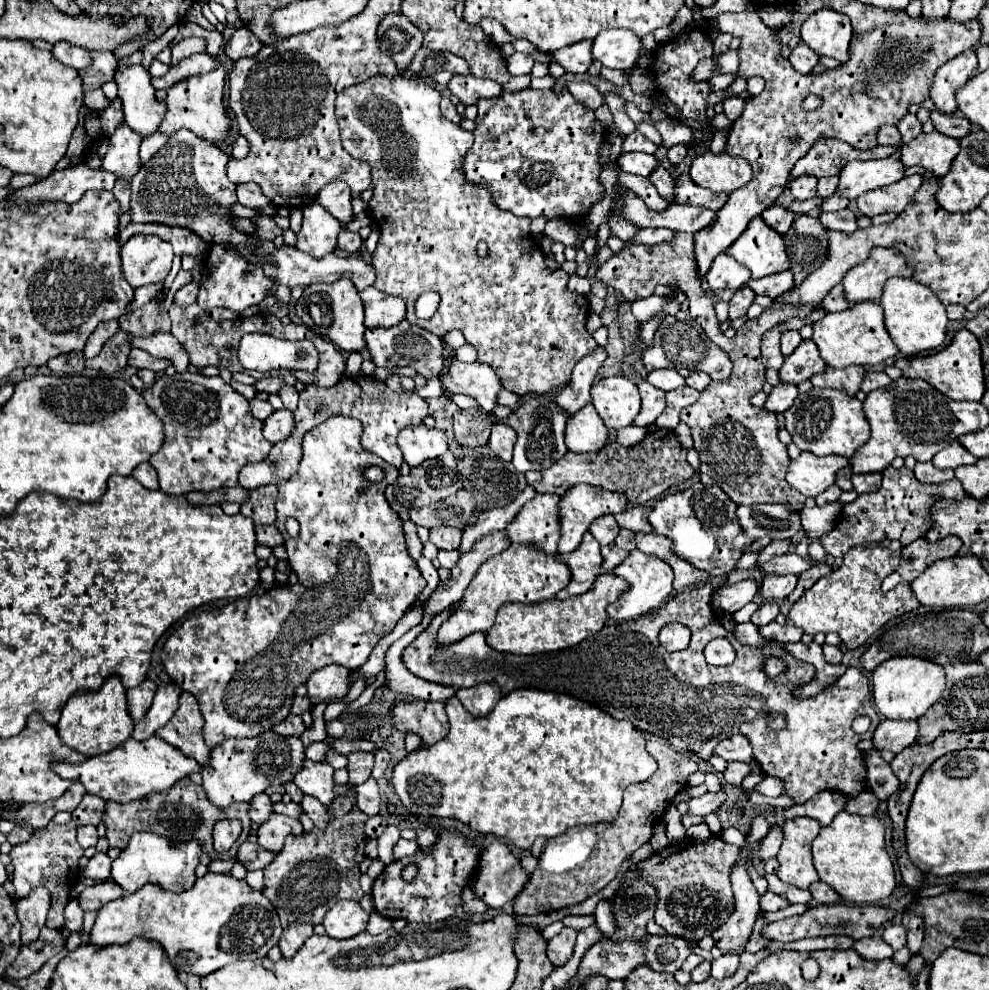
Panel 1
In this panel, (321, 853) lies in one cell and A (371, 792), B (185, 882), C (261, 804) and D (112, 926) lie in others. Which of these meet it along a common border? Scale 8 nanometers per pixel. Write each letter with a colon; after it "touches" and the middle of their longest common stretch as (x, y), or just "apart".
A: touches (361, 810)
B: apart
C: apart
D: touches (273, 906)

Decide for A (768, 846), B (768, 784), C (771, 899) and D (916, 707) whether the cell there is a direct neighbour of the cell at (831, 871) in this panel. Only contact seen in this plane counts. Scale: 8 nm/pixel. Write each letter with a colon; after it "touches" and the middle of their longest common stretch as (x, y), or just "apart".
A: apart
B: apart
C: apart
D: apart

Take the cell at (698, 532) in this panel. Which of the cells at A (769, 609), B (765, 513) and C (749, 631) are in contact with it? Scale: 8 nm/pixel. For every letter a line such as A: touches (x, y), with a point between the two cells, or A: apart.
A: apart
B: touches (740, 526)
C: apart

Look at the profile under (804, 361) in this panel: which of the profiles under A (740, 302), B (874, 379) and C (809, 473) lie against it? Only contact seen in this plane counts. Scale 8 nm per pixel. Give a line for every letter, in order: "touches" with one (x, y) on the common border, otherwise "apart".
A: apart
B: apart
C: apart

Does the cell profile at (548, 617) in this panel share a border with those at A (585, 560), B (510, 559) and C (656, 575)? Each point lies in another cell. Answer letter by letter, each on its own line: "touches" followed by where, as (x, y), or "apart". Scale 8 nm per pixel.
A: touches (580, 594)
B: touches (516, 602)
C: touches (624, 592)

